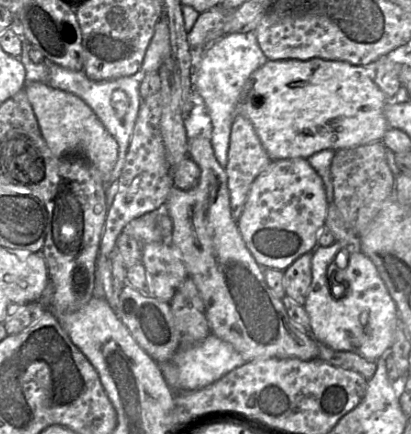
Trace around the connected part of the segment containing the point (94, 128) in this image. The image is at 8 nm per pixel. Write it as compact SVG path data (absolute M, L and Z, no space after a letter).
M27 82L24 89L41 135L51 152L57 157L82 155L100 172L107 187L117 159L118 145L93 110L75 94L53 88L47 83Z

